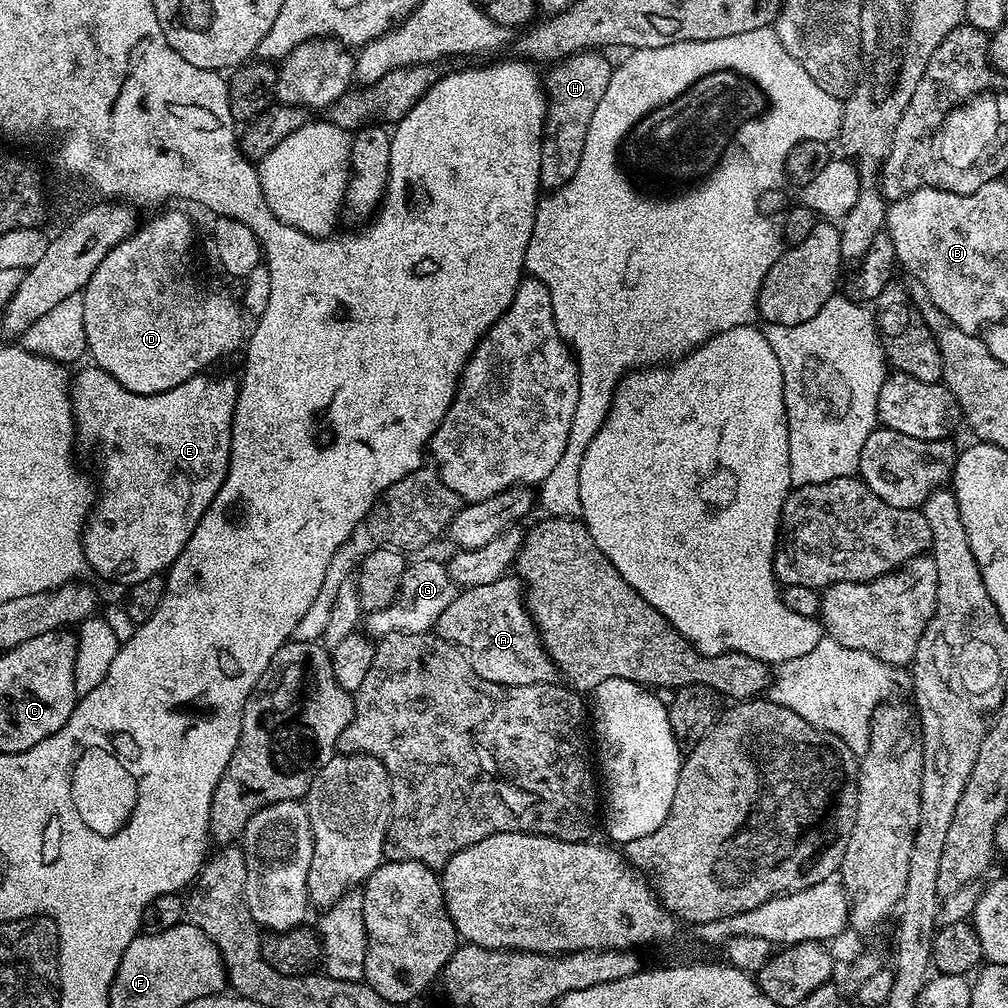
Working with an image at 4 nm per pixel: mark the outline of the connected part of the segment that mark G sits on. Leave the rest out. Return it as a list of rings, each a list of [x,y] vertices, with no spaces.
[[[416,560],[407,565],[402,574],[402,582],[394,602],[382,610],[367,613],[362,620],[362,628],[369,637],[379,638],[395,632],[418,634],[433,631],[442,618],[442,610],[454,602],[458,586],[450,578],[447,567],[436,560]]]

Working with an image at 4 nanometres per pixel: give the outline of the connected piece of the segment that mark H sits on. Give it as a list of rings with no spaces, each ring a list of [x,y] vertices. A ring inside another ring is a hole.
[[[596,50],[573,52],[571,56],[553,63],[548,76],[546,72],[543,77],[544,94],[548,101],[544,139],[540,142],[540,154],[543,157],[541,181],[544,188],[561,188],[578,170],[582,149],[586,146],[586,130],[590,130],[590,118],[594,118],[594,109],[598,107],[598,102],[602,102],[606,86],[614,82],[612,64],[604,56],[607,55]]]

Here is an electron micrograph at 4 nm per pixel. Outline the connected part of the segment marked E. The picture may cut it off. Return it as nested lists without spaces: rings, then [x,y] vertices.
[[[87,366],[80,373],[73,375],[70,380],[70,391],[72,394],[72,416],[76,419],[76,434],[81,441],[88,444],[96,444],[96,452],[100,455],[100,484],[98,480],[98,495],[88,518],[84,525],[84,557],[91,571],[96,571],[104,580],[113,580],[116,584],[131,586],[142,582],[151,576],[161,575],[165,570],[171,568],[172,563],[182,554],[186,542],[190,542],[190,534],[194,534],[194,526],[206,514],[210,502],[214,502],[214,494],[222,486],[222,482],[228,473],[228,459],[232,453],[232,419],[236,409],[236,394],[238,384],[235,379],[228,376],[220,376],[215,380],[212,374],[201,374],[182,382],[182,386],[174,386],[165,393],[158,394],[136,394],[126,390],[106,370],[95,366]]]

